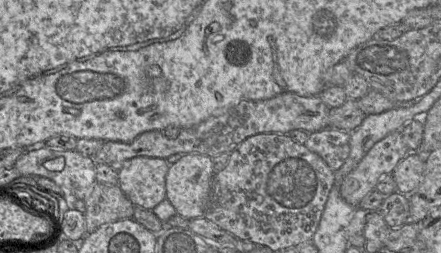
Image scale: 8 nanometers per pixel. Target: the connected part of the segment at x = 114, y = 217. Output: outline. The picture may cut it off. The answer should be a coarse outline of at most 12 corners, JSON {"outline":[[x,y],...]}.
{"outline":[[97,183],[85,199],[86,234],[133,218],[118,185]]}

